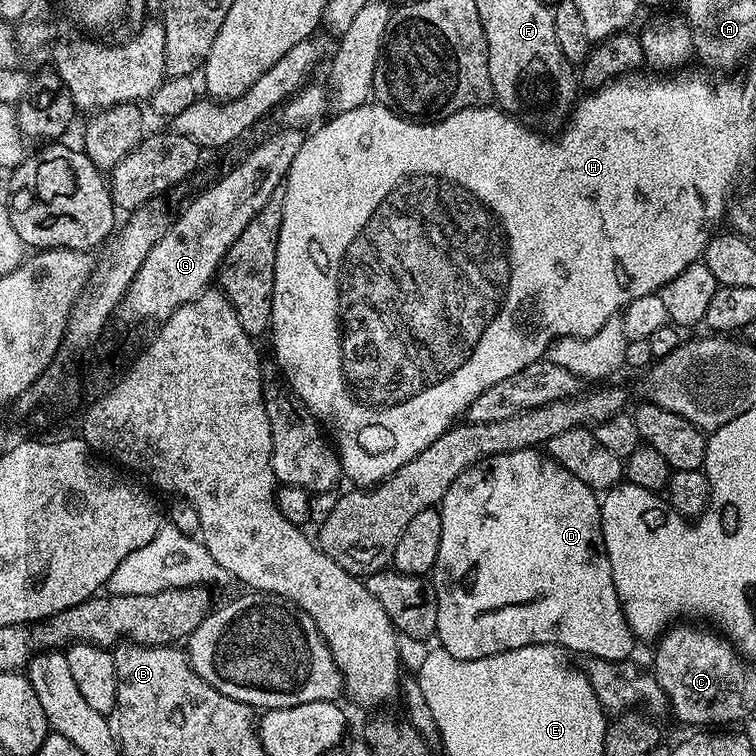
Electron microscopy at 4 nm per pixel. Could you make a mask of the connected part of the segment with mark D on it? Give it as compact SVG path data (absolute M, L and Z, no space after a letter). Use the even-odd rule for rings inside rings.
M522 448L513 452L499 452L496 456L490 456L483 460L479 460L473 468L467 468L450 486L450 490L446 490L446 494L440 499L438 511L442 518L442 542L438 542L438 558L436 565L433 566L430 573L430 583L432 589L436 591L436 601L438 602L438 622L436 623L436 631L434 633L439 647L445 648L454 658L462 658L463 660L477 660L478 658L486 658L494 654L502 654L509 652L515 648L522 646L534 646L535 644L551 644L565 653L581 652L584 658L597 658L599 660L614 660L624 662L629 659L628 656L632 652L632 643L634 637L630 626L624 617L622 606L618 602L618 590L614 590L614 574L610 574L610 558L606 554L606 546L604 545L604 535L602 534L602 526L600 525L600 506L601 501L598 499L597 493L590 486L586 486L586 482L582 482L578 478L574 478L574 474L570 474L570 470L566 470L558 461L552 459L551 456L536 448Z

